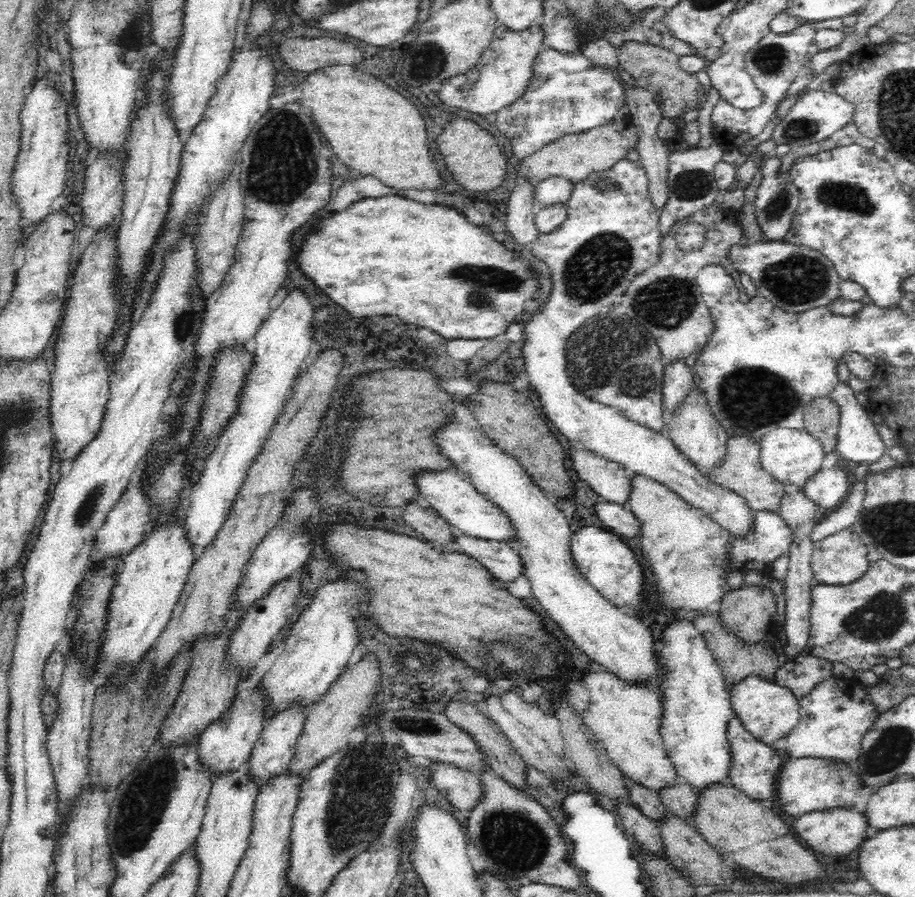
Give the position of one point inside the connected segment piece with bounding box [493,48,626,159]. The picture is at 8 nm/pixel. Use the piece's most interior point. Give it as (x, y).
(569, 93)

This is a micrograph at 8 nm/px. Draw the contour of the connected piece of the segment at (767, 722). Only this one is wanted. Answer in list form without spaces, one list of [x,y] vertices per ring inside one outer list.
[[[749,674],[734,684],[731,705],[735,716],[742,721],[744,727],[769,745],[786,737],[800,720],[800,701],[792,689],[756,674]]]

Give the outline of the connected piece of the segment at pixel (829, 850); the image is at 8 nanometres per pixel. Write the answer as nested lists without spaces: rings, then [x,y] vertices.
[[[830,808],[820,812],[808,812],[792,826],[795,835],[809,848],[828,856],[849,855],[861,848],[868,839],[869,824],[866,814],[848,808]]]

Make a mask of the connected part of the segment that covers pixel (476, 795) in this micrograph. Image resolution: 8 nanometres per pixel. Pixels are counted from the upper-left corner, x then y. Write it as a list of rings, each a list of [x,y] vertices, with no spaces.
[[[433,762],[430,769],[436,787],[457,810],[472,811],[484,800],[486,787],[480,775],[443,762]]]

